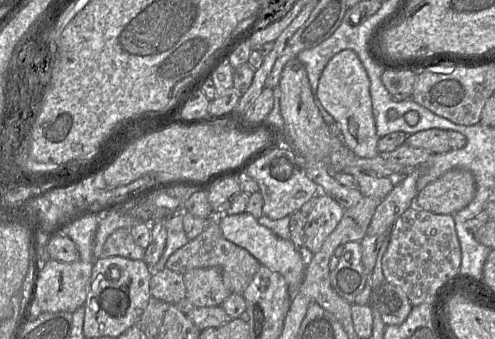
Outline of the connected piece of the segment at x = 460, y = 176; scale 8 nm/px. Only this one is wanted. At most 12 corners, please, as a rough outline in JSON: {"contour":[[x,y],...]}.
{"contour":[[452,169],[417,193],[414,205],[436,214],[465,208],[476,184]]}

